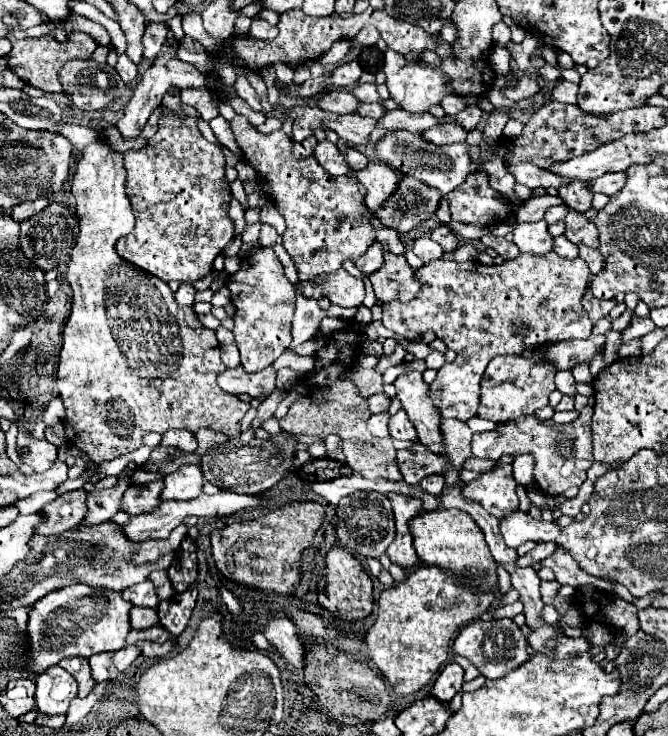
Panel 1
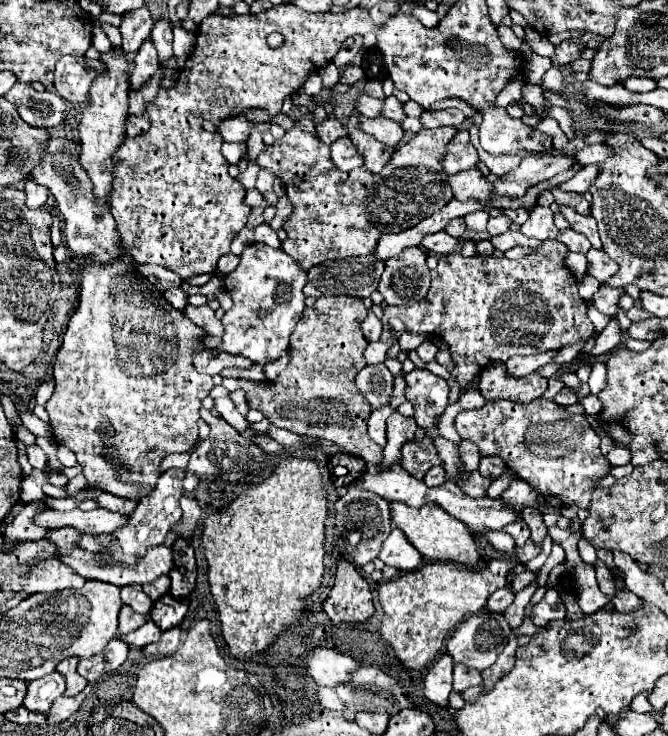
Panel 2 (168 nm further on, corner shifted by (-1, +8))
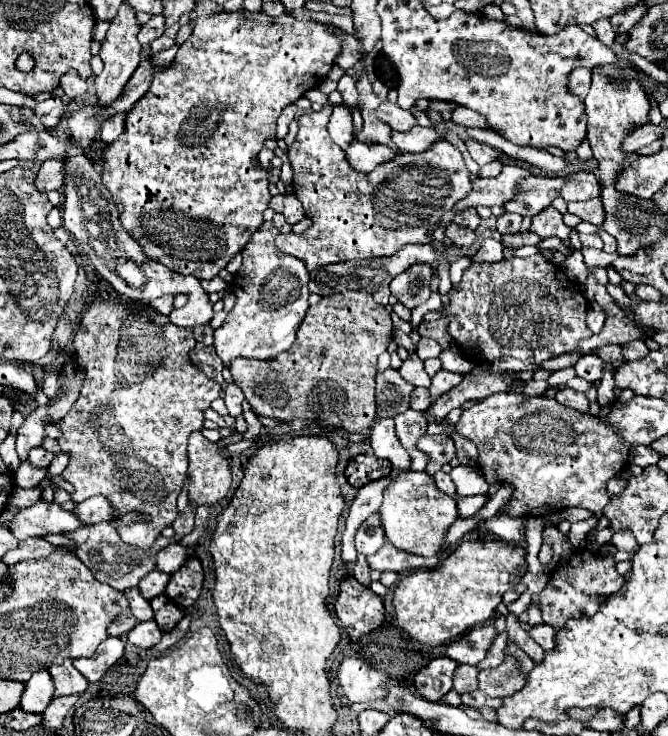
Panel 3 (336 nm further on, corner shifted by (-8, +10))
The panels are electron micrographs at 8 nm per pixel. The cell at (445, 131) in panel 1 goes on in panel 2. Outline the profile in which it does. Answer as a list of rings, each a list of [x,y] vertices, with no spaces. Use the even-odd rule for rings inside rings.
[[[311,118],[297,120],[295,126],[287,130],[281,140],[277,140],[271,146],[265,146],[257,158],[257,164],[261,168],[271,170],[285,182],[287,198],[293,204],[293,212],[283,226],[287,238],[282,241],[282,250],[285,250],[293,260],[297,260],[299,266],[307,272],[311,266],[321,264],[325,260],[371,254],[379,236],[383,234],[383,226],[385,232],[401,232],[419,224],[419,220],[435,214],[453,198],[451,188],[447,184],[447,174],[441,168],[441,156],[449,140],[455,136],[455,132],[457,128],[453,126],[435,130],[421,128],[405,146],[395,148],[391,162],[387,164],[387,168],[383,168],[383,172],[371,174],[363,166],[351,172],[341,172],[339,168],[335,168],[335,164],[331,164],[327,144],[315,140],[315,122]]]

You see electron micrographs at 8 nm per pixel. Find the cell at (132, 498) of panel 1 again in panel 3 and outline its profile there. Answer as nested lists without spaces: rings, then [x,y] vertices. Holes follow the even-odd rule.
[[[90,496],[90,498],[86,498],[84,502],[76,504],[72,512],[84,524],[96,524],[96,522],[114,518],[114,512],[110,510],[110,504],[102,496]]]

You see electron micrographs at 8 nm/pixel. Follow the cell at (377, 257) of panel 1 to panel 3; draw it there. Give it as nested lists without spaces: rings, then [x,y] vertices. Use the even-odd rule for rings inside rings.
[[[504,166],[502,172],[494,178],[476,178],[474,180],[474,190],[468,194],[468,198],[462,198],[462,202],[458,202],[452,210],[448,210],[444,214],[444,218],[440,220],[440,224],[450,224],[454,214],[458,210],[464,210],[466,206],[502,206],[502,202],[510,200],[512,194],[516,194],[516,182],[518,178],[526,178],[532,176],[528,172],[528,168],[522,166]]]

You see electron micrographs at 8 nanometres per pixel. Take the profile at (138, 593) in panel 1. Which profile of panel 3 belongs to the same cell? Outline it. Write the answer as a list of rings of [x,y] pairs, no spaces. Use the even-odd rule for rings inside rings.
[[[130,588],[124,592],[128,604],[130,604],[130,612],[136,620],[152,620],[154,618],[154,612],[150,610],[150,602],[146,602],[140,594],[138,594],[138,588]]]

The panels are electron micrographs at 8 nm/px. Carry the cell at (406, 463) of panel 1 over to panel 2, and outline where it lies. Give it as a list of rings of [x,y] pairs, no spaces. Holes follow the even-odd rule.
[[[413,440],[405,442],[401,448],[401,464],[411,472],[415,478],[423,478],[431,466],[439,466],[439,456],[431,440]]]

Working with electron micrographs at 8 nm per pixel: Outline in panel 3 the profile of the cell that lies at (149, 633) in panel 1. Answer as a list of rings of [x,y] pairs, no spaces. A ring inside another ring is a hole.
[[[150,620],[150,622],[138,622],[130,630],[130,634],[126,634],[126,638],[130,640],[130,644],[134,644],[138,648],[152,648],[154,644],[158,644],[160,636],[162,636],[162,632],[158,630],[158,624],[154,620]]]

